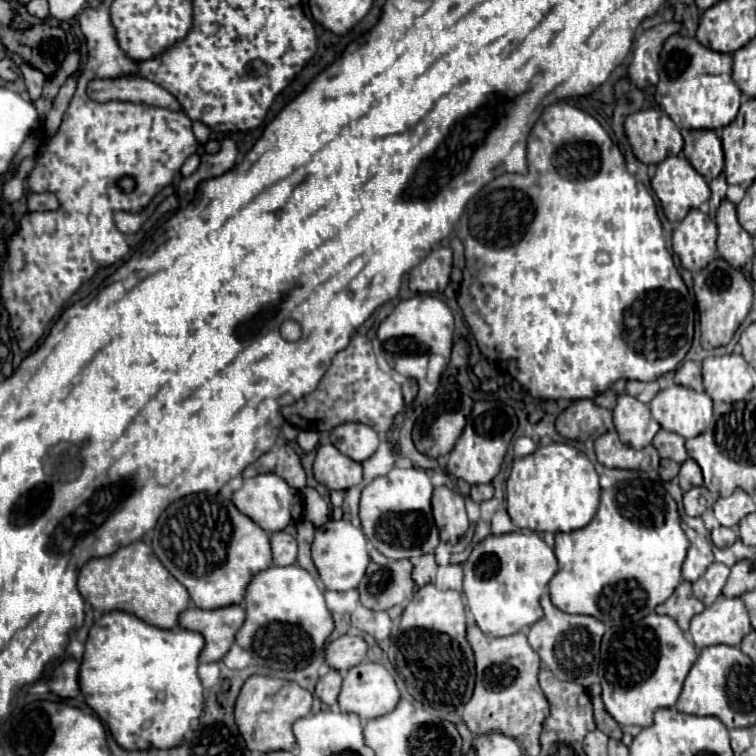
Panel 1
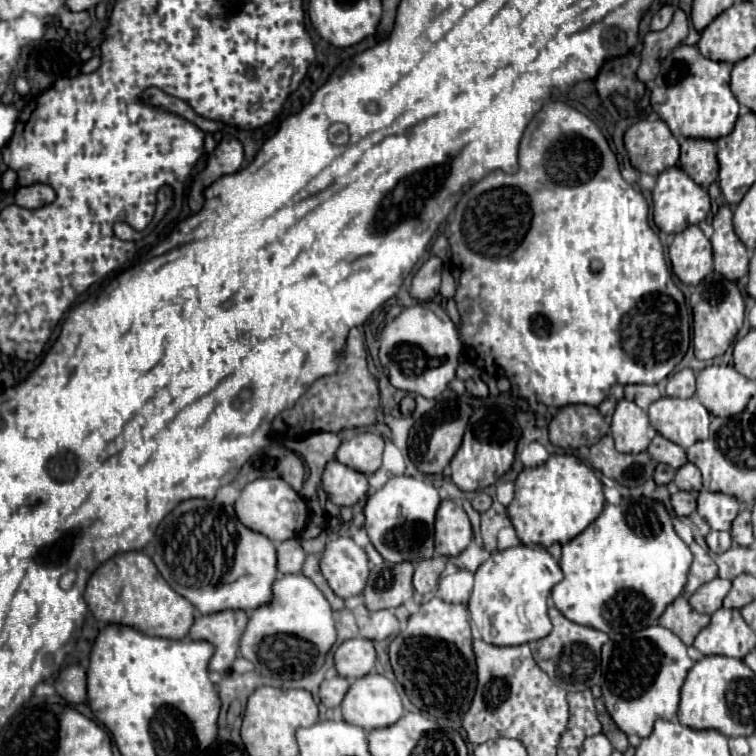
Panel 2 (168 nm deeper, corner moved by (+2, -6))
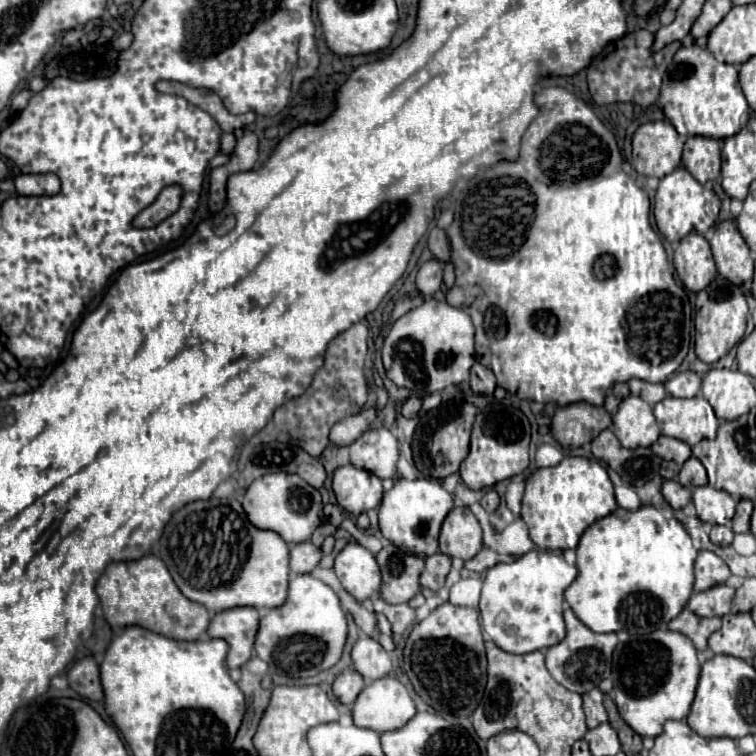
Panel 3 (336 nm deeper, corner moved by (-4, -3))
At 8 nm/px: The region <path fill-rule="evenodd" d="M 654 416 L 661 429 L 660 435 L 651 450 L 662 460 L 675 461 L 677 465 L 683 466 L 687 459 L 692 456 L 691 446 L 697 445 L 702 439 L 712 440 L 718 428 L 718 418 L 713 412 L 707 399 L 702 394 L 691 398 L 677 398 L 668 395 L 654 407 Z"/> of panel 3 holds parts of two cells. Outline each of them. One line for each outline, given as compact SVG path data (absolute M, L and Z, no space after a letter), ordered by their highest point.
M702 394L691 398L668 395L654 407L654 416L662 435L680 439L695 446L702 439L712 440L718 428L718 418Z
M660 435L651 450L656 456L662 460L675 461L677 465L683 466L687 459L692 456L691 446L687 445L680 439L674 437L667 437L667 435Z

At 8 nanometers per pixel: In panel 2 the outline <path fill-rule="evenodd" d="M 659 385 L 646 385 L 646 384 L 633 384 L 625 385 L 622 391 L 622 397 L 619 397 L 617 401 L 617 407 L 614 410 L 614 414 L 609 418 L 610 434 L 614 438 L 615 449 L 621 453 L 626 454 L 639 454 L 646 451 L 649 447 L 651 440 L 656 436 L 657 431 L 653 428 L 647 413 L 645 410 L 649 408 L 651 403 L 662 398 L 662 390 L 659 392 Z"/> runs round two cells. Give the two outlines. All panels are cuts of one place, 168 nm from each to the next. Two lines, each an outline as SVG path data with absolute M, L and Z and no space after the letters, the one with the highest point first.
M625 385L625 387L622 388L622 391L625 392L625 394L622 394L622 397L629 399L631 402L635 402L642 410L647 410L651 403L662 398L662 390L659 392L657 389L660 389L659 385Z
M619 397L614 414L609 418L610 434L616 450L633 455L647 450L657 434L647 413L635 402Z

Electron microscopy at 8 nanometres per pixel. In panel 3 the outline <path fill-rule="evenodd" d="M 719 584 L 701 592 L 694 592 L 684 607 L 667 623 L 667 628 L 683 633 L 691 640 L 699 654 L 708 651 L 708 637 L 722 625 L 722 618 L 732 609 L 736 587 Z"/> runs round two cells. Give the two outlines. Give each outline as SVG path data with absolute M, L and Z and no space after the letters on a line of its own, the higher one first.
M731 583L719 584L701 592L694 592L688 599L687 608L699 617L720 617L731 612L736 587Z
M684 607L677 615L667 623L667 628L676 633L683 633L691 640L699 654L708 651L708 637L717 631L722 625L720 617L699 617L693 611Z

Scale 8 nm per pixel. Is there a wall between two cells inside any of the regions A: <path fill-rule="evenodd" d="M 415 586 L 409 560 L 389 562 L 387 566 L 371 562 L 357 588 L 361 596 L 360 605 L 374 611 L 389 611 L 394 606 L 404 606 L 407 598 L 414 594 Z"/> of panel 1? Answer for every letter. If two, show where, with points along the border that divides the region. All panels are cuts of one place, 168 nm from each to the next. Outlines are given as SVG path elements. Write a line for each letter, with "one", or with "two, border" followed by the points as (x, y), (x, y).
A: one

